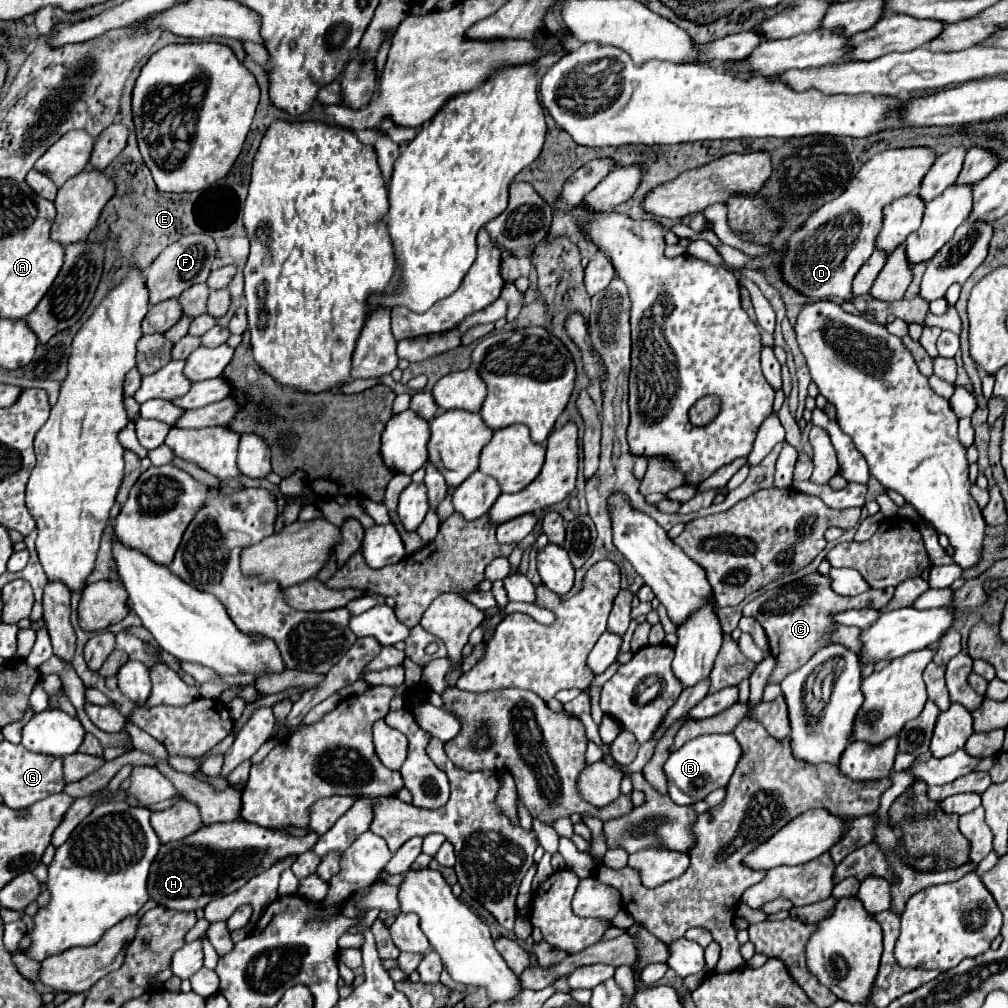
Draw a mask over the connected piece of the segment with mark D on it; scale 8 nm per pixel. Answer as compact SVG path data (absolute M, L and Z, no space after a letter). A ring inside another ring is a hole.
M898 147L876 153L862 165L838 199L824 203L808 217L800 231L788 239L788 253L782 261L784 279L812 299L836 295L852 303L852 281L876 247L884 207L902 195L916 193L936 157L932 147Z

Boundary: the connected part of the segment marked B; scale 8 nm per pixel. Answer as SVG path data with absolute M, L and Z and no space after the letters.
M732 733L726 735L702 735L688 743L684 743L678 751L674 751L666 765L666 777L668 777L668 795L678 805L692 805L696 801L702 801L710 791L718 787L726 787L738 761L742 757L740 743Z

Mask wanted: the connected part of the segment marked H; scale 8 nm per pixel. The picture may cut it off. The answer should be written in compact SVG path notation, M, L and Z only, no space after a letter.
M232 821L222 825L202 825L196 833L186 839L164 843L150 865L148 875L148 895L158 905L176 911L196 911L204 909L212 899L228 895L254 875L266 871L278 857L300 855L310 851L318 841L318 835L310 831L306 837L296 839L282 831L272 831L246 821Z

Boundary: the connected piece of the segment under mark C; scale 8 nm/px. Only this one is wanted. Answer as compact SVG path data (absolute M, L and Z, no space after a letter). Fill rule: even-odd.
M814 571L798 581L764 591L760 597L744 605L742 615L754 617L764 627L768 635L770 651L776 659L776 667L768 683L782 683L786 675L790 675L794 669L800 669L818 649L822 649L828 643L830 631L838 627L838 623L834 621L838 613L848 609L862 609L862 607L882 609L892 601L892 597L894 597L894 589L870 589L866 593L860 593L860 597L838 595L832 589L830 575L822 575Z

